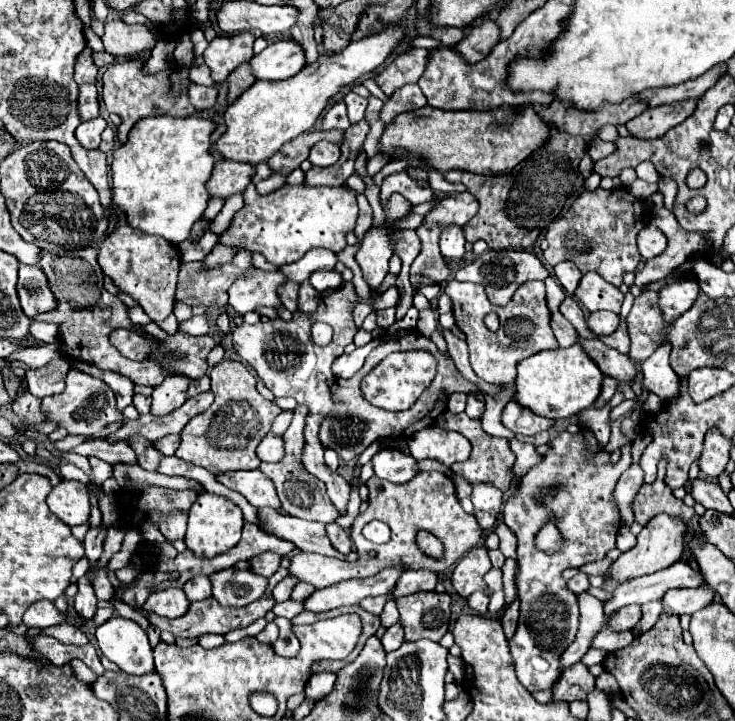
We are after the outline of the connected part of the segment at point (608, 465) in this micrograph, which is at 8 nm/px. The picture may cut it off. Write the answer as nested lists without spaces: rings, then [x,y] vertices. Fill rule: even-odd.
[[[581,429],[575,435],[563,431],[551,441],[543,463],[527,471],[523,487],[503,507],[503,521],[519,539],[517,589],[521,615],[515,635],[509,639],[509,651],[517,667],[517,679],[527,691],[551,689],[561,677],[559,655],[573,643],[579,621],[577,595],[569,591],[563,571],[603,559],[615,547],[621,515],[613,489],[627,467],[629,463],[611,463],[609,453],[599,445],[591,429]],[[551,519],[559,529],[563,547],[555,553],[545,553],[535,547],[535,535]]]

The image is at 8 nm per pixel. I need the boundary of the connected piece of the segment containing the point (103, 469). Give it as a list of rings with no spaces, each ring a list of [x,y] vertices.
[[[91,457],[89,463],[91,463],[91,467],[93,467],[93,475],[99,475],[101,481],[105,481],[107,477],[111,477],[111,469],[113,469],[113,467],[111,467],[109,463],[105,463],[105,461],[97,459],[97,457]]]

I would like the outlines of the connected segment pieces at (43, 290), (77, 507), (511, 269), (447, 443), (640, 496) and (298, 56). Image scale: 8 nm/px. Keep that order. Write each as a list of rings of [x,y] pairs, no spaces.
[[[31,265],[19,267],[17,295],[27,317],[35,317],[39,313],[55,309],[55,297],[49,291],[47,277],[39,267],[31,267]]]
[[[61,481],[47,497],[49,509],[69,527],[81,525],[89,519],[89,491],[79,481]]]
[[[489,249],[487,253],[479,255],[475,261],[467,263],[465,267],[457,269],[455,277],[459,281],[473,281],[473,283],[481,283],[491,299],[491,303],[495,305],[505,305],[511,295],[519,289],[521,283],[531,281],[531,279],[547,279],[549,271],[543,267],[543,263],[529,251],[517,251],[517,249],[503,249],[503,251],[493,251]]]
[[[427,427],[409,439],[409,453],[421,459],[437,459],[445,467],[465,461],[471,455],[471,443],[461,433],[445,431],[441,427]]]
[[[662,458],[658,464],[657,479],[651,485],[641,485],[637,491],[631,507],[635,521],[641,525],[647,525],[647,521],[659,513],[669,513],[675,517],[681,517],[685,523],[691,521],[695,515],[693,507],[687,507],[681,499],[675,499],[671,495],[671,489],[665,485],[663,477],[666,474],[667,459]]]
[[[293,39],[289,41],[275,41],[267,45],[259,55],[253,55],[251,69],[257,79],[281,81],[297,75],[305,67],[305,55],[299,43]]]

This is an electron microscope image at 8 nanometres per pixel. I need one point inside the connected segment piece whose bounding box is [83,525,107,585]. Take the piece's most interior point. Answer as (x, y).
(93, 540)

